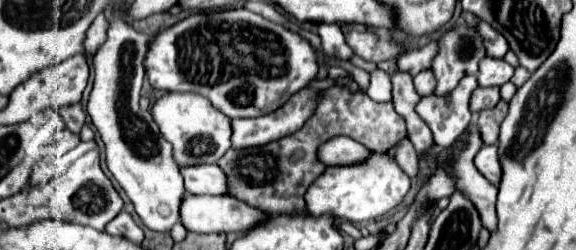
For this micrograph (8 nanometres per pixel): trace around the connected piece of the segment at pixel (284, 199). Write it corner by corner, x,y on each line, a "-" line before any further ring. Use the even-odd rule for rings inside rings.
333,86
323,92
323,98
315,110
315,114
303,124
301,130
263,144
259,148
243,148
235,150
229,148
221,160
217,160
217,166
225,172
227,184
229,184
229,196
247,202
253,208
259,208
263,212
305,212
305,192
321,176
325,170
325,164
317,160
317,148
319,144
327,142
333,136
359,136
359,142
367,146
369,150
389,150
399,140
407,138
405,120
397,116
391,102
379,104
373,102
367,94
351,94
347,88
-
295,178
297,178
297,190
295,190

